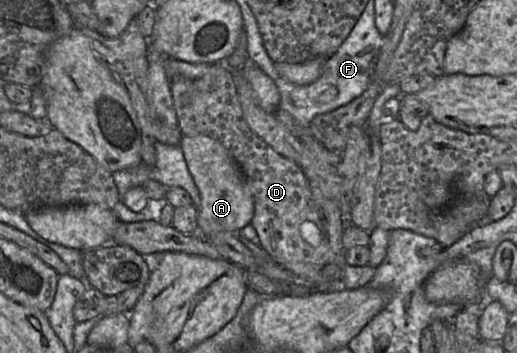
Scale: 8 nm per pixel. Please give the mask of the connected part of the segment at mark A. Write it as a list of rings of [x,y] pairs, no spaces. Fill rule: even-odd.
[[[204,135],[183,136],[179,146],[200,196],[197,227],[193,232],[195,237],[207,240],[218,232],[238,232],[249,225],[254,216],[254,200],[237,163],[226,148]]]

